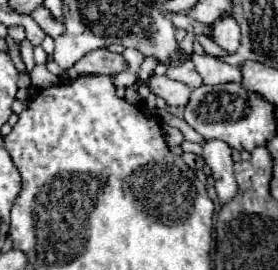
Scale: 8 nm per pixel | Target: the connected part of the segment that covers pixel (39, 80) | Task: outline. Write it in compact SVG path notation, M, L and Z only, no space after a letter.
M36 65L36 67L30 71L30 77L32 77L32 87L34 87L36 91L60 83L60 77L48 73L48 69L46 69L44 65Z

